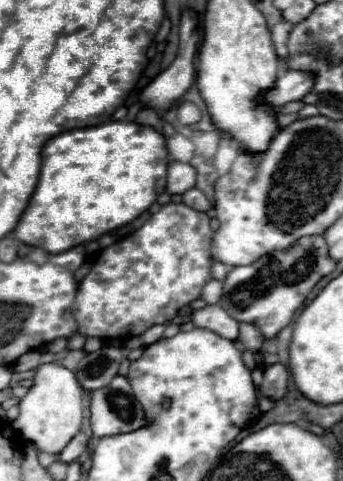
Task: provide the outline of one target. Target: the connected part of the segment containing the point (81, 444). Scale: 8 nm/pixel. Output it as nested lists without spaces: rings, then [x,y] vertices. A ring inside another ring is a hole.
[[[78,433],[78,435],[64,447],[64,451],[60,451],[58,455],[42,453],[42,455],[40,455],[40,461],[42,461],[44,465],[48,465],[48,463],[52,463],[52,461],[72,463],[72,461],[76,461],[76,459],[80,457],[80,453],[84,451],[84,447],[86,447],[86,435],[84,435],[84,433]]]

